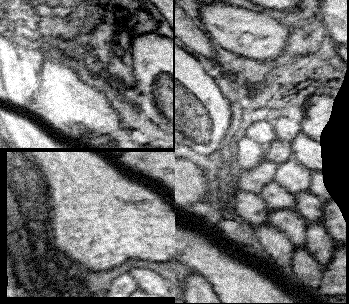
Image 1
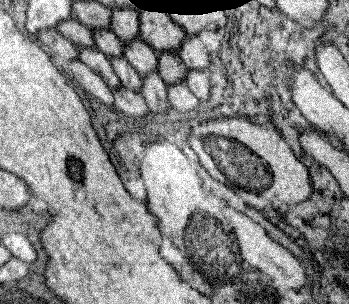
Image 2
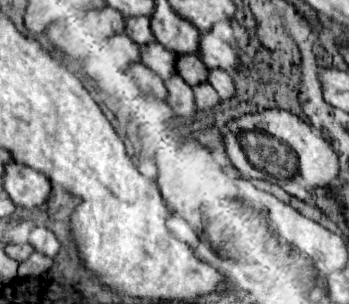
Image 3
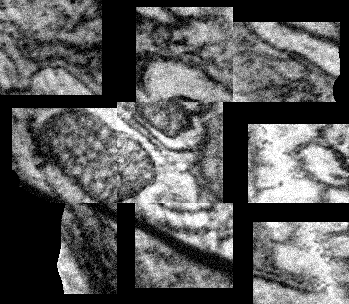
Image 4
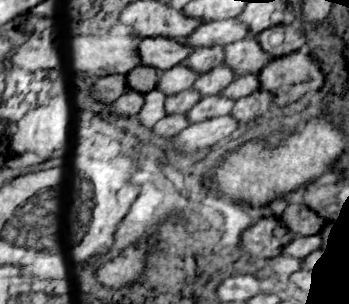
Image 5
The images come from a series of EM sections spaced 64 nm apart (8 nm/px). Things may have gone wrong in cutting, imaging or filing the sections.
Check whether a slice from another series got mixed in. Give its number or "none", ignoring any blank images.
none

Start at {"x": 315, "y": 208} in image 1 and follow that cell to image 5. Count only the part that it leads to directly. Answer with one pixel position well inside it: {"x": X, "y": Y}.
{"x": 218, "y": 79}

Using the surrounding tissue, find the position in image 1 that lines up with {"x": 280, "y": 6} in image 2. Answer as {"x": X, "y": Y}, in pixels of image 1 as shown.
{"x": 328, "y": 32}

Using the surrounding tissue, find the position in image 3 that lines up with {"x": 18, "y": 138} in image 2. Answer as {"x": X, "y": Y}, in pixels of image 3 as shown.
{"x": 24, "y": 130}

